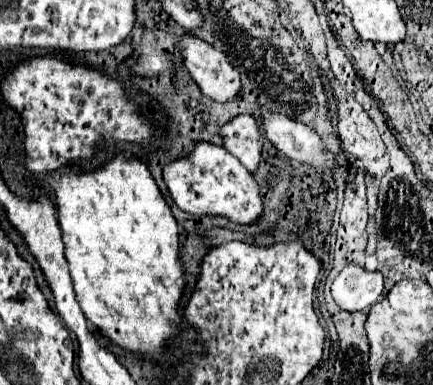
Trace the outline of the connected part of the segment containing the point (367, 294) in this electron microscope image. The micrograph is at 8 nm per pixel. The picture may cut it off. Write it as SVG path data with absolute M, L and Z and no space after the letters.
M347 265L331 283L331 295L343 311L363 311L373 307L383 291L383 275Z

